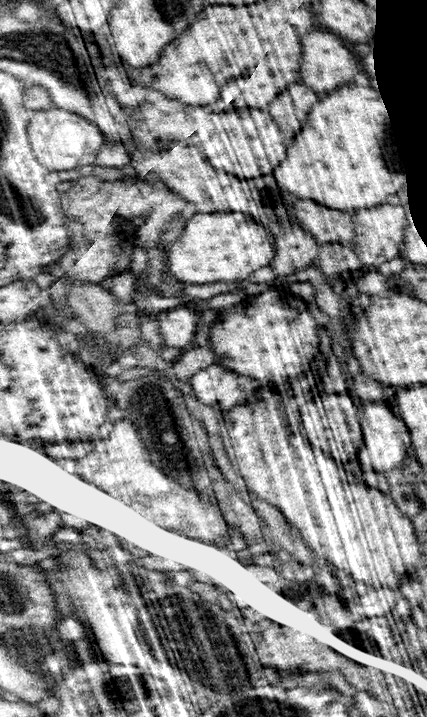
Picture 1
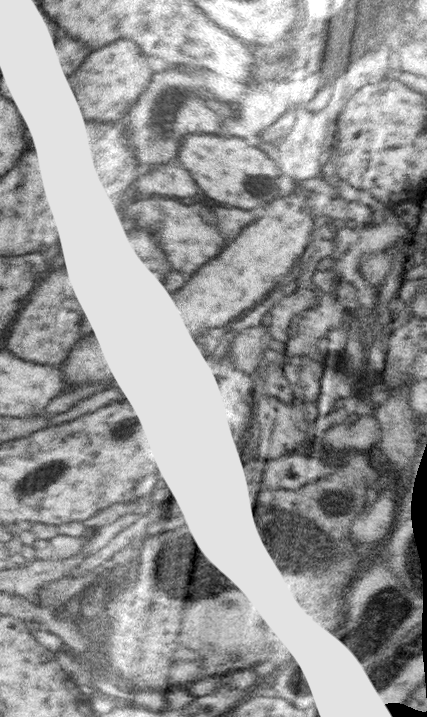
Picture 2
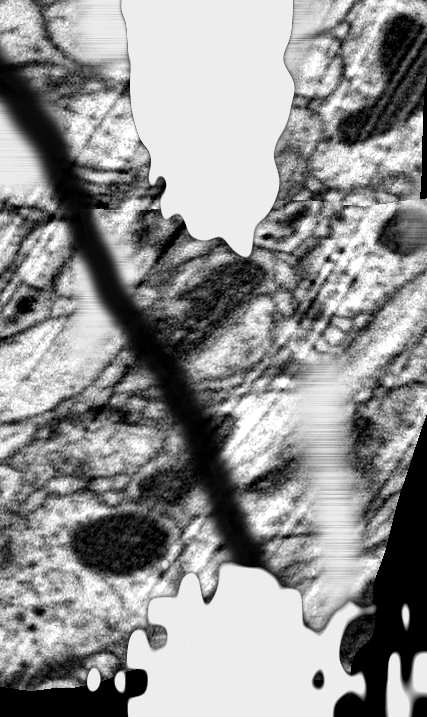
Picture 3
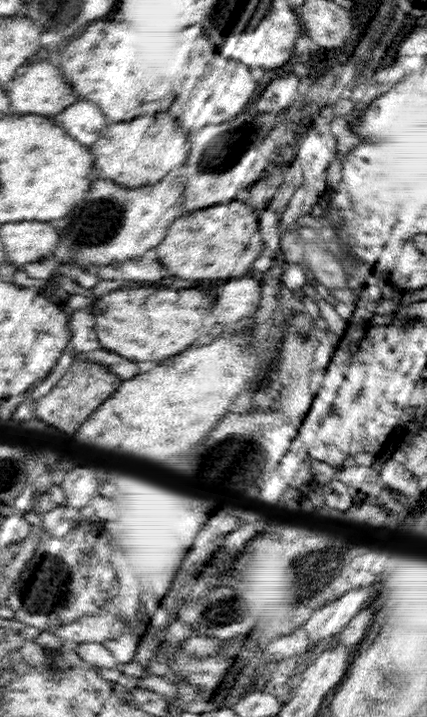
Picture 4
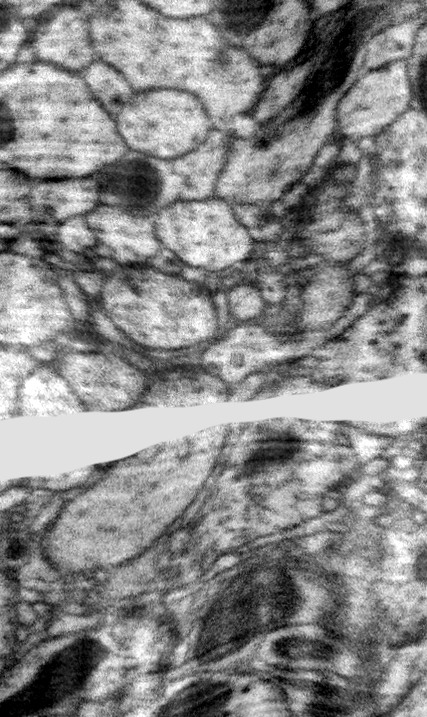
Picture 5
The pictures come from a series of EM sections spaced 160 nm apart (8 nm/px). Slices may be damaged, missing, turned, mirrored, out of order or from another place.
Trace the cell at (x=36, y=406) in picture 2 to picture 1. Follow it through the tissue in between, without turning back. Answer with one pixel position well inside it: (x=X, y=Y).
(x=385, y=439)

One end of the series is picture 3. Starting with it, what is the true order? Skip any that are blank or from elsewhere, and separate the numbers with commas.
3, 1, 5, 4, 2

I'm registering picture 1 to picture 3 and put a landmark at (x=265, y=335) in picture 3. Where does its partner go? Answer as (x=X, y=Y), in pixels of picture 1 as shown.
(x=112, y=460)

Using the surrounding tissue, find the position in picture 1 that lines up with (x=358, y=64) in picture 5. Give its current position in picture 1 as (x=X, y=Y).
(x=65, y=100)

